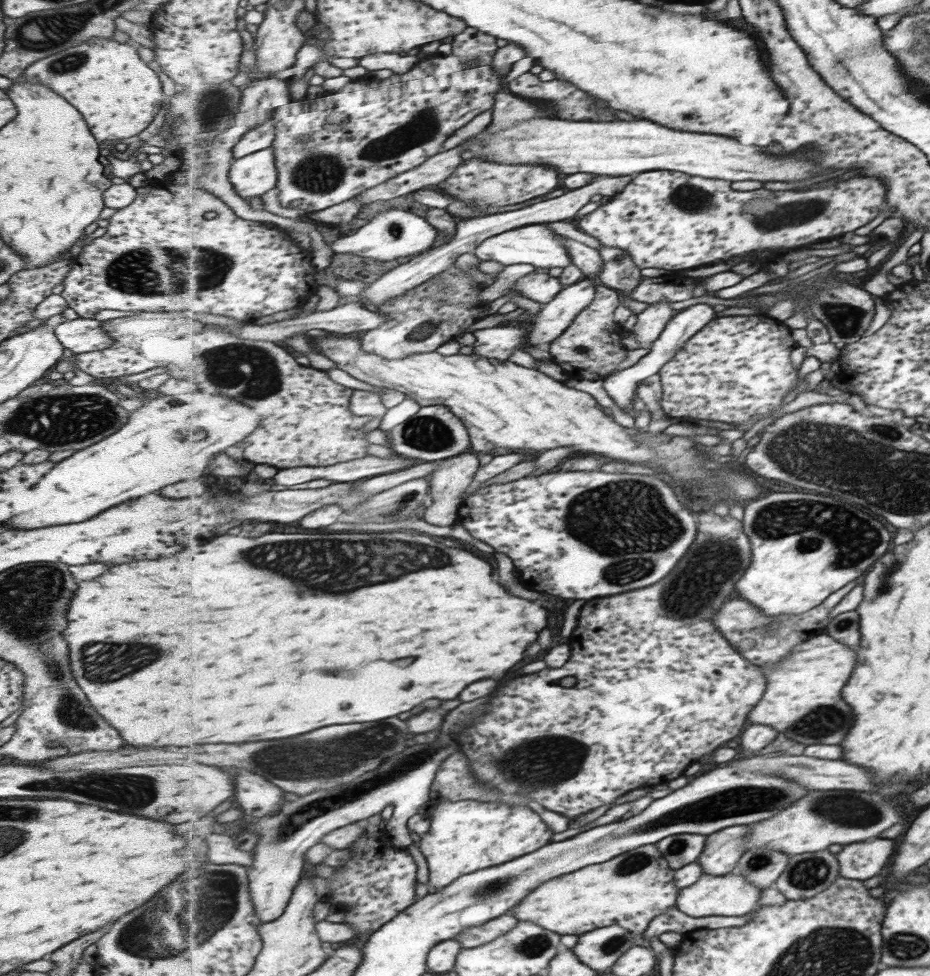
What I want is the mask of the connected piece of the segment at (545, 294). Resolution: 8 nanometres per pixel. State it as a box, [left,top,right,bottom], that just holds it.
[511,271,564,306]

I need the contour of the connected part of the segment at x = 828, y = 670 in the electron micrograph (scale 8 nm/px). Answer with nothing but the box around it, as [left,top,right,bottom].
[747,632,855,746]

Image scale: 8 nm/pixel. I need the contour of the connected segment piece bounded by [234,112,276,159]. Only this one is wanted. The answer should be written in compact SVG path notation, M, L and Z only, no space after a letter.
M275 112L273 116L263 124L256 126L243 135L243 138L234 146L234 158L244 156L273 147L276 137Z

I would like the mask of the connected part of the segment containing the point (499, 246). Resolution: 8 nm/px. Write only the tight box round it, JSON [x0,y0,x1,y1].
[474,224,573,268]

